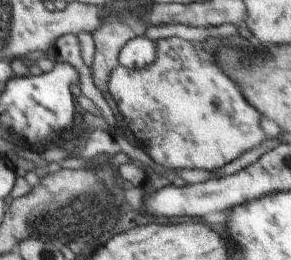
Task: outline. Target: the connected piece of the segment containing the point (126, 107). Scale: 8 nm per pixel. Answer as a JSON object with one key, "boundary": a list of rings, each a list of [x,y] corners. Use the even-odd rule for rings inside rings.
{"boundary":[[[183,38],[160,39],[155,45],[153,63],[141,69],[118,65],[109,74],[106,89],[117,103],[124,121],[136,138],[136,144],[157,165],[167,170],[195,168],[214,171],[267,139],[261,115],[245,103],[234,80],[221,71],[211,57]]]}

